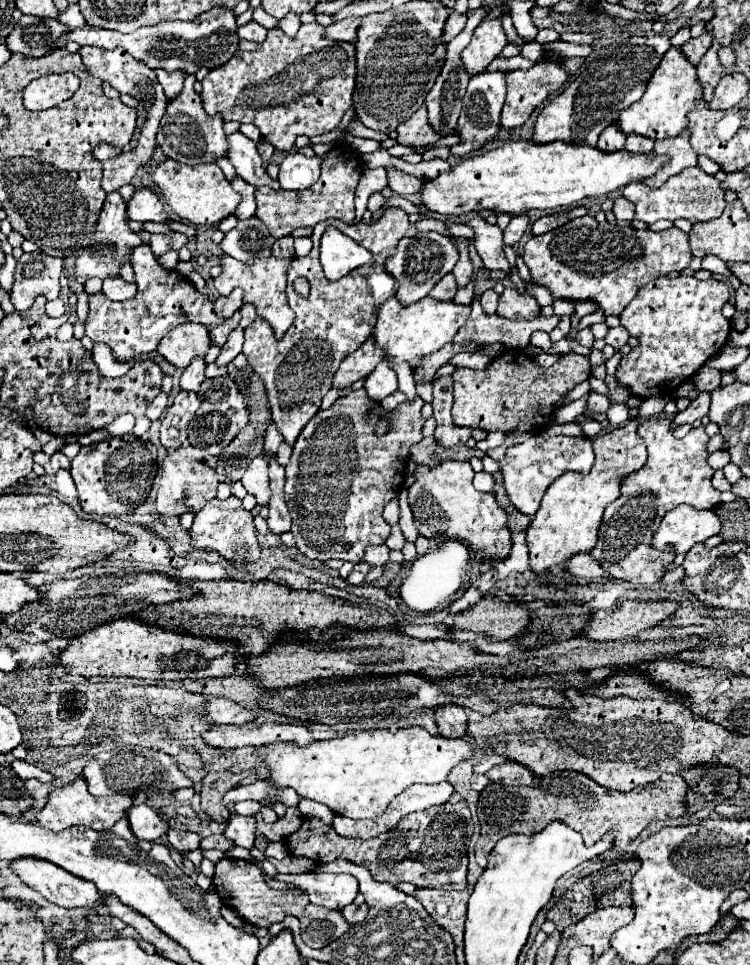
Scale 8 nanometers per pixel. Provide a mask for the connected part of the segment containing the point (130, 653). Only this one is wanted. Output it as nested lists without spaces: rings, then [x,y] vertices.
[[[131,618],[107,622],[89,630],[69,642],[59,654],[59,664],[65,666],[67,674],[83,678],[91,676],[131,676],[131,678],[153,678],[153,680],[185,680],[185,678],[207,678],[207,676],[231,676],[231,664],[237,646],[233,642],[219,642],[211,638],[183,636],[157,626],[141,624]]]

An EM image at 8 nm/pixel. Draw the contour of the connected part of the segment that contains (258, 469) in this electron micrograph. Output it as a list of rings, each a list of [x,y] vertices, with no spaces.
[[[263,456],[253,458],[243,474],[241,484],[245,486],[245,490],[249,494],[253,494],[257,498],[259,506],[267,506],[269,498],[271,498],[271,490],[269,490],[269,478],[267,478],[267,460]]]

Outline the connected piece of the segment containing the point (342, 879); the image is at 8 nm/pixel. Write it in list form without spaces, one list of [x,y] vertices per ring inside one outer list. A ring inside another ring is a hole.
[[[295,874],[289,880],[309,894],[309,900],[329,910],[343,910],[351,904],[359,892],[357,880],[351,874]]]

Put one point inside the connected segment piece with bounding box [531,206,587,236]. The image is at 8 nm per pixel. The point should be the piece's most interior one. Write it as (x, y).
(547, 223)

